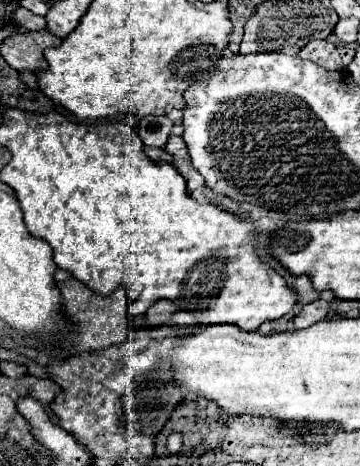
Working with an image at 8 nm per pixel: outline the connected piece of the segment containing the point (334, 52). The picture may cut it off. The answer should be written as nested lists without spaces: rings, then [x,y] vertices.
[[[311,40],[303,50],[299,52],[299,58],[311,60],[327,70],[343,70],[343,62],[339,56],[339,48],[329,40]]]

